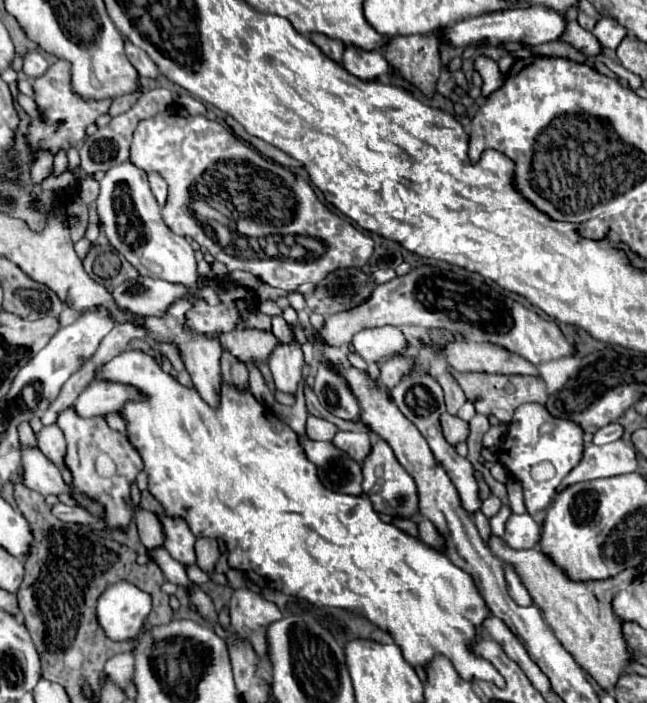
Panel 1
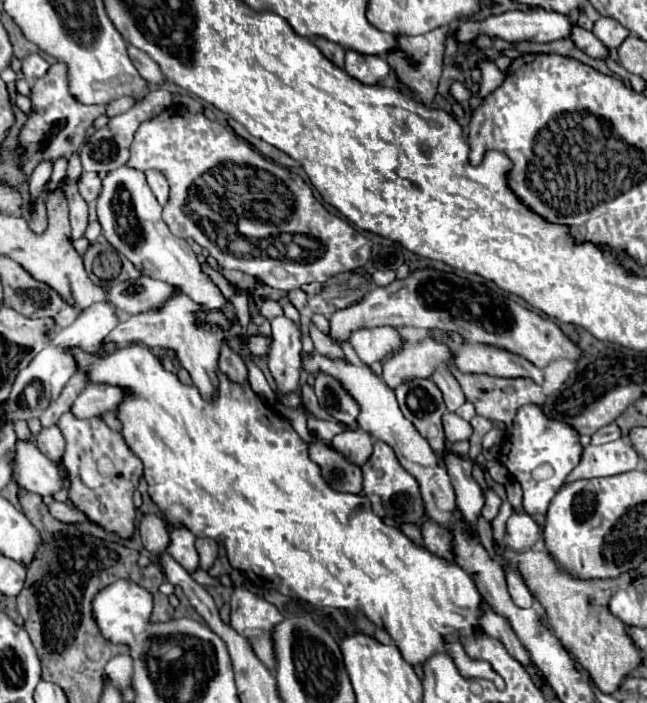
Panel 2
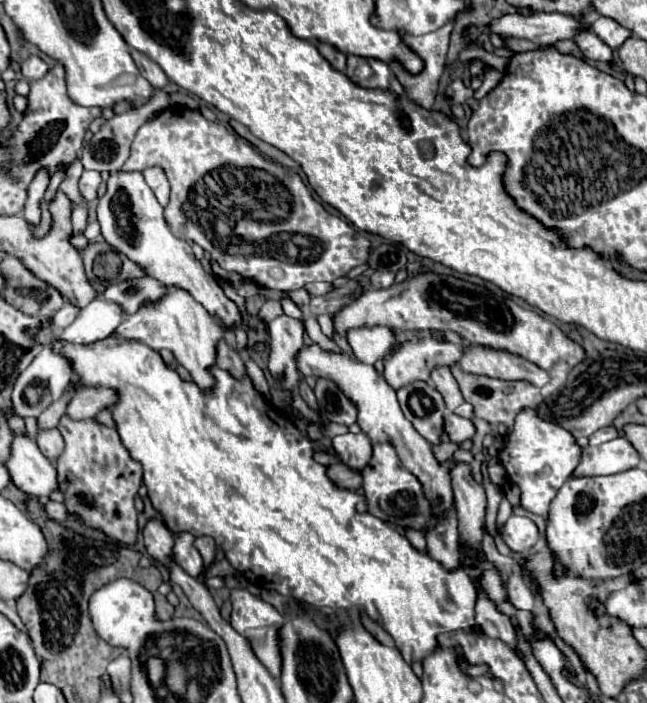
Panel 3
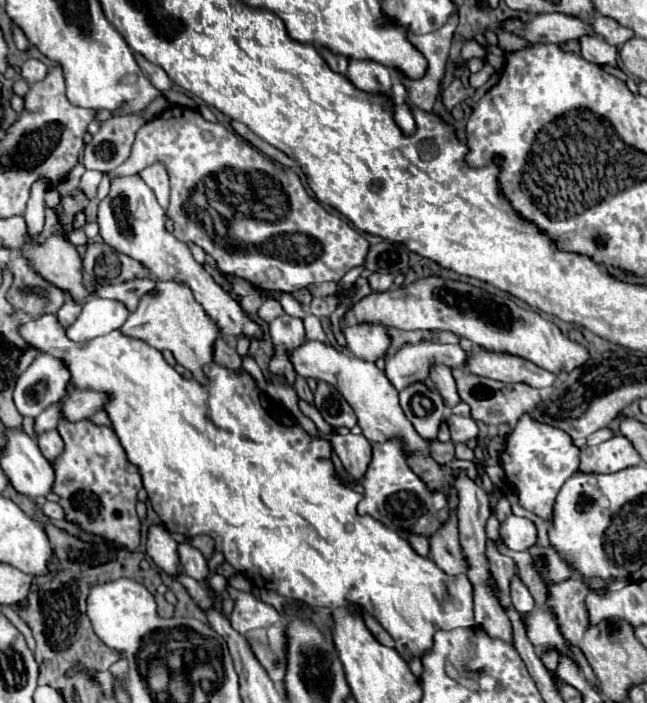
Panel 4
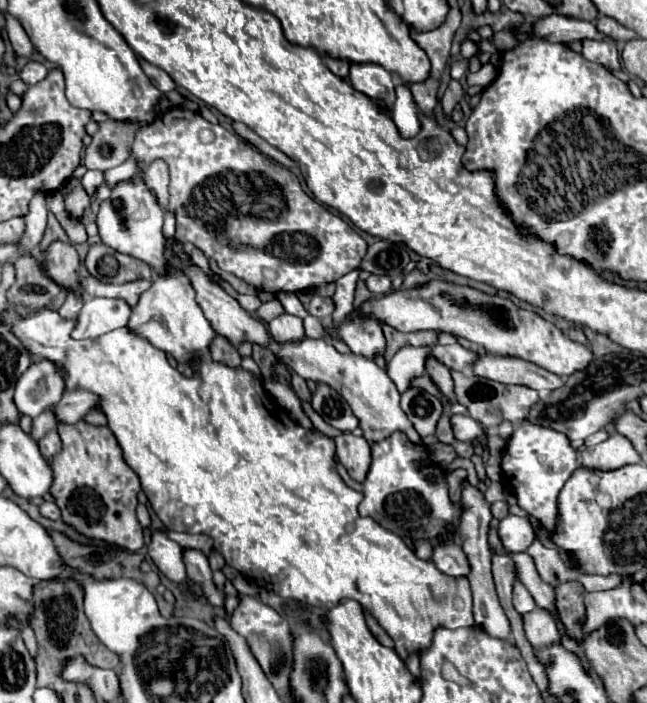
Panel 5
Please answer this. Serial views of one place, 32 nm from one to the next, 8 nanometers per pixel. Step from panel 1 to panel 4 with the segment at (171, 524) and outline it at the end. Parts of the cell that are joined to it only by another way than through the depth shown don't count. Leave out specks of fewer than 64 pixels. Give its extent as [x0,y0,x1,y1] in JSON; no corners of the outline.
[178,540,210,584]

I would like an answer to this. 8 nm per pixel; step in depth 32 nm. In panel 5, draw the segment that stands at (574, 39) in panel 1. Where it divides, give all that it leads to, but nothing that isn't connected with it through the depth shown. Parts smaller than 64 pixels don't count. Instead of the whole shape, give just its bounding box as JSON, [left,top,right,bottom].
[582,40,620,70]

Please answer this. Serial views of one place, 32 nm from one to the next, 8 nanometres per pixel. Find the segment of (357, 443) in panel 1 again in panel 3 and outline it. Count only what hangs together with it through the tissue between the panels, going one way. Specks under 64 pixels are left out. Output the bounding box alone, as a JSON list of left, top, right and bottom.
[332,432,372,470]

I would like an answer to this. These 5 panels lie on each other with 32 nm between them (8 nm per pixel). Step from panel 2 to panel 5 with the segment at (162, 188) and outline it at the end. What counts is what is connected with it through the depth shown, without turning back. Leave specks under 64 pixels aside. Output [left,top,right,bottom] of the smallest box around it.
[140,160,168,208]

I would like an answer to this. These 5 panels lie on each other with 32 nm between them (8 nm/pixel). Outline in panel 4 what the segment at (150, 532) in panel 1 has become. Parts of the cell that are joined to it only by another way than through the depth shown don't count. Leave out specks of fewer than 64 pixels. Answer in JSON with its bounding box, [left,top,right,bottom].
[146,524,180,576]

